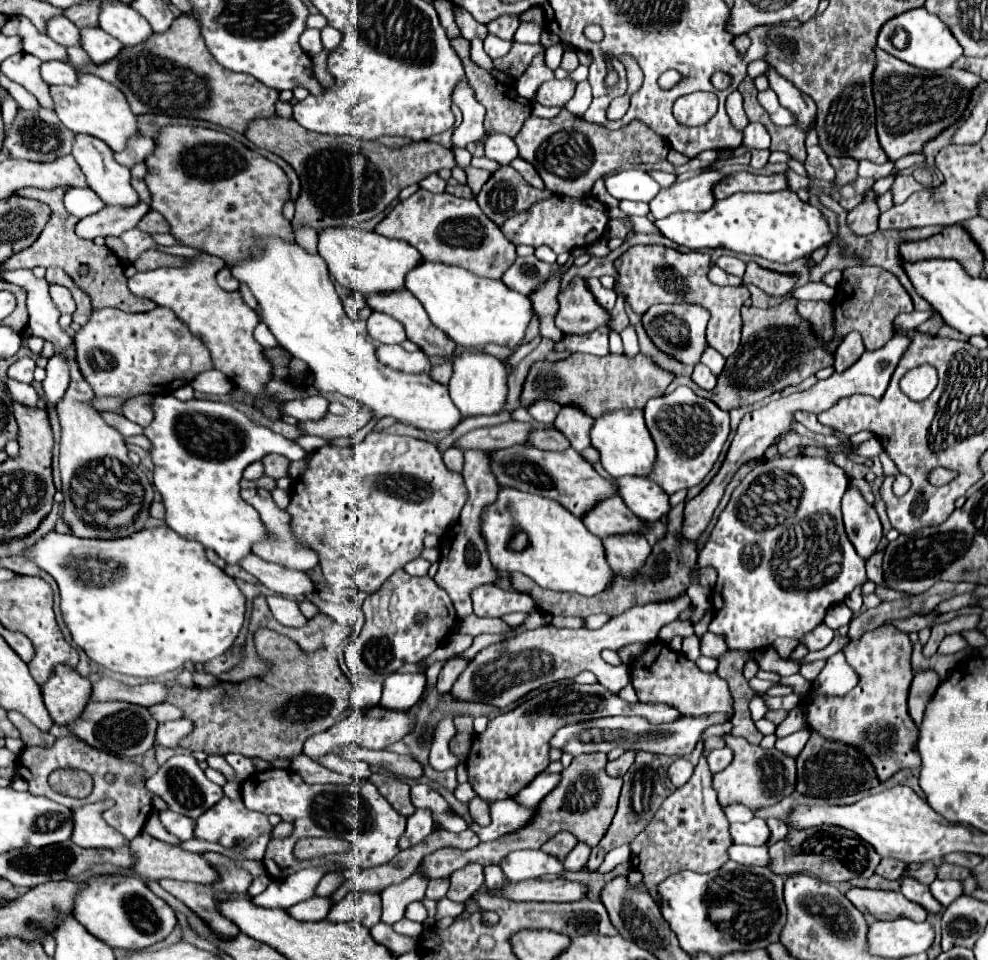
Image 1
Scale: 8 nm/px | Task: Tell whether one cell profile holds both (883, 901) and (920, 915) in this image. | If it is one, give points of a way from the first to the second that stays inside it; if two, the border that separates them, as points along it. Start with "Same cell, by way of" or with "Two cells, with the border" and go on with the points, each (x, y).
Same cell, by way of (902, 907)

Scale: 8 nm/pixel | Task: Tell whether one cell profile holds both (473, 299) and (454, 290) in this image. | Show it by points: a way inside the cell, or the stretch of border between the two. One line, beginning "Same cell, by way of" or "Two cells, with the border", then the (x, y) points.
Same cell, by way of (462, 305)

